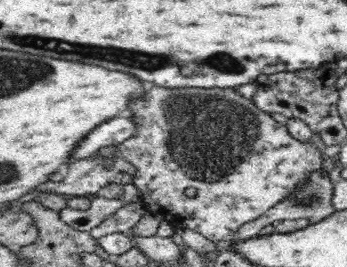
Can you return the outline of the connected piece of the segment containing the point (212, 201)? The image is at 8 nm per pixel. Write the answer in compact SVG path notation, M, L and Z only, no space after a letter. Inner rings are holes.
M150 85L144 99L133 101L134 121L138 130L132 138L116 145L121 156L138 168L134 178L140 190L140 201L147 214L168 220L173 228L186 228L220 242L247 222L256 220L281 201L312 170L321 170L320 152L312 142L298 142L280 126L270 114L262 112L248 98L236 94L235 89L166 89ZM194 188L195 196L186 196L184 190Z

